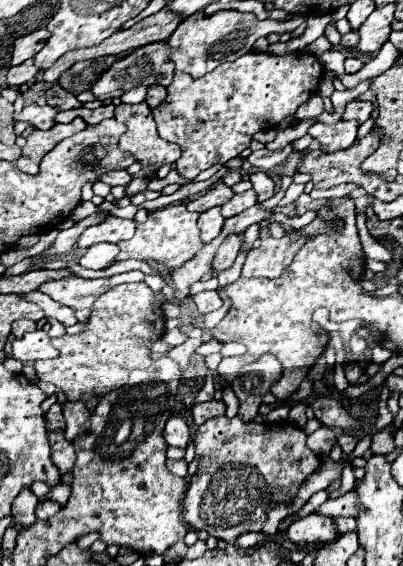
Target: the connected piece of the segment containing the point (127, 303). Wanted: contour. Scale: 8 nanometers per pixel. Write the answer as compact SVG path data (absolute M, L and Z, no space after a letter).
M146 283L118 285L100 295L92 305L88 329L80 335L52 339L60 357L34 363L40 381L54 383L64 391L70 403L82 401L92 413L106 393L128 383L132 369L144 369L152 363L148 347L164 333L164 315L162 311L152 311L152 299L154 291Z

